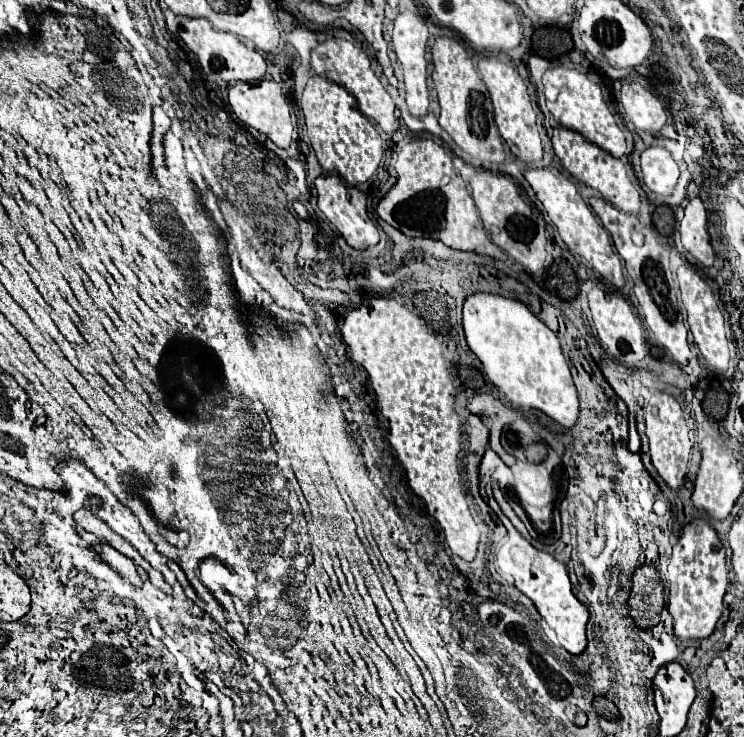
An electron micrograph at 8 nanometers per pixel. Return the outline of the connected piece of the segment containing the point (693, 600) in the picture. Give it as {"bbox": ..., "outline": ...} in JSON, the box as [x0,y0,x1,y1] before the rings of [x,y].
{"bbox":[668,519,728,639],"outline":[[[692,519],[684,525],[668,563],[668,585],[668,611],[674,617],[674,635],[678,639],[710,637],[722,615],[728,567],[724,559],[724,545],[708,521]]]}

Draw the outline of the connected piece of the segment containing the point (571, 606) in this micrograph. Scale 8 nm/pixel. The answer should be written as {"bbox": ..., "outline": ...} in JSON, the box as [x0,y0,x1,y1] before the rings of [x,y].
{"bbox":[496,513,588,655],"outline":[[[500,513],[500,519],[504,521],[506,529],[508,529],[508,537],[506,537],[506,543],[500,547],[496,559],[498,559],[498,565],[502,569],[502,563],[504,559],[512,563],[512,573],[522,573],[522,579],[516,579],[514,577],[514,585],[516,589],[520,589],[526,597],[530,597],[538,609],[538,613],[542,615],[542,619],[556,631],[558,635],[558,641],[560,645],[572,653],[572,655],[580,655],[584,649],[586,649],[586,623],[588,623],[588,609],[574,597],[572,593],[572,587],[570,587],[570,579],[568,579],[568,573],[566,573],[566,567],[556,561],[552,555],[548,553],[542,553],[538,549],[534,549],[516,529],[514,525]]]}

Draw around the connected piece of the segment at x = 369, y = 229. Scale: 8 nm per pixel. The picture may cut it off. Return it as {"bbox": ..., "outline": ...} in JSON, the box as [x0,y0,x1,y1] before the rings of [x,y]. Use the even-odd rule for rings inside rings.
{"bbox":[316,175,378,249],"outline":[[[320,175],[316,179],[316,191],[318,191],[318,207],[326,215],[326,219],[336,225],[336,229],[342,233],[346,243],[354,249],[366,249],[370,245],[378,243],[378,231],[374,223],[366,215],[366,199],[356,189],[346,185],[338,175]]]}

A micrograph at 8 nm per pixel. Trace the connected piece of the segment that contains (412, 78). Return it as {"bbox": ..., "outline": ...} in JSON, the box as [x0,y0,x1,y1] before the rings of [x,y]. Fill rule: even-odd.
{"bbox":[392,11,428,117],"outline":[[[404,11],[396,17],[394,29],[392,29],[392,41],[394,41],[394,51],[398,55],[398,61],[404,67],[404,83],[406,83],[406,103],[408,109],[414,117],[422,117],[428,111],[428,85],[426,85],[426,43],[428,43],[428,27],[426,21],[412,13]]]}

